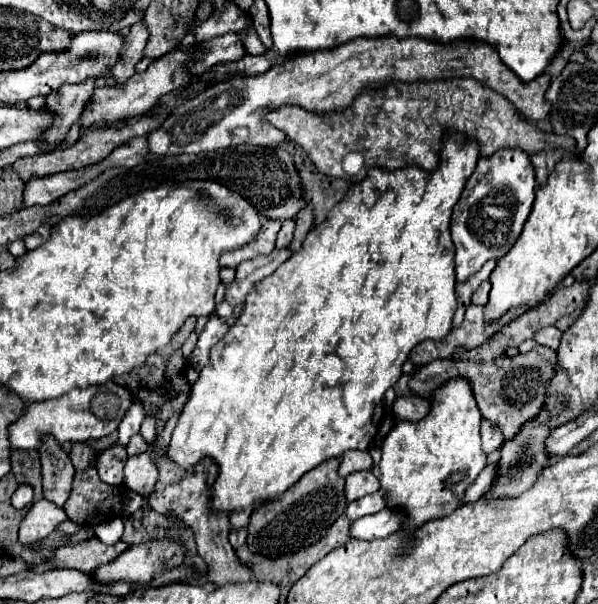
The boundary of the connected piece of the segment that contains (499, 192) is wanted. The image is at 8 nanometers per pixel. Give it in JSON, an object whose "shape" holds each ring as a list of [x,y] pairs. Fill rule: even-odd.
{"shape":[[[501,150],[491,158],[481,158],[469,178],[461,200],[453,208],[451,236],[455,244],[457,282],[477,274],[487,260],[501,260],[521,236],[523,224],[535,202],[535,170],[523,150]]]}

